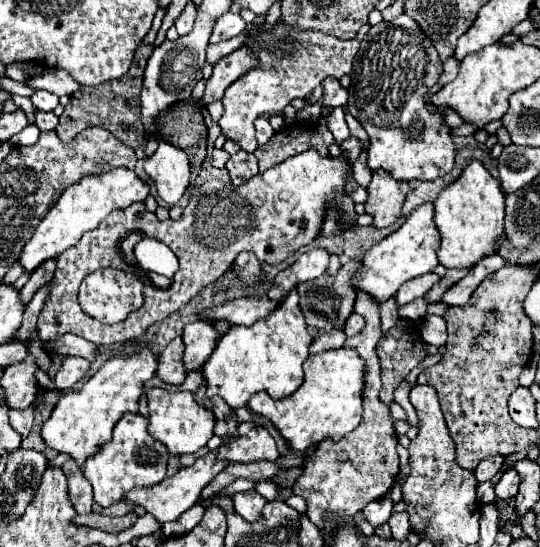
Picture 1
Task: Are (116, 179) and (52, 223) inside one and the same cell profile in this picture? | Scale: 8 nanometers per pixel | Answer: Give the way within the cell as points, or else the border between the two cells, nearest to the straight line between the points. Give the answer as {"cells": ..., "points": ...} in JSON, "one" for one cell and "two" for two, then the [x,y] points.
{"cells":"one","points":[[105,190],[86,217]]}

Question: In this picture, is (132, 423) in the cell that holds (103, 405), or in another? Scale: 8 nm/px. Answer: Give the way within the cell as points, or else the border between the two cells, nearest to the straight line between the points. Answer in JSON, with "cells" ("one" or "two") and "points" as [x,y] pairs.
{"cells":"two","points":[[81,468],[90,457],[93,457],[99,451],[99,448],[102,448],[111,441],[114,425],[119,420],[122,420],[126,413],[139,413]]}

